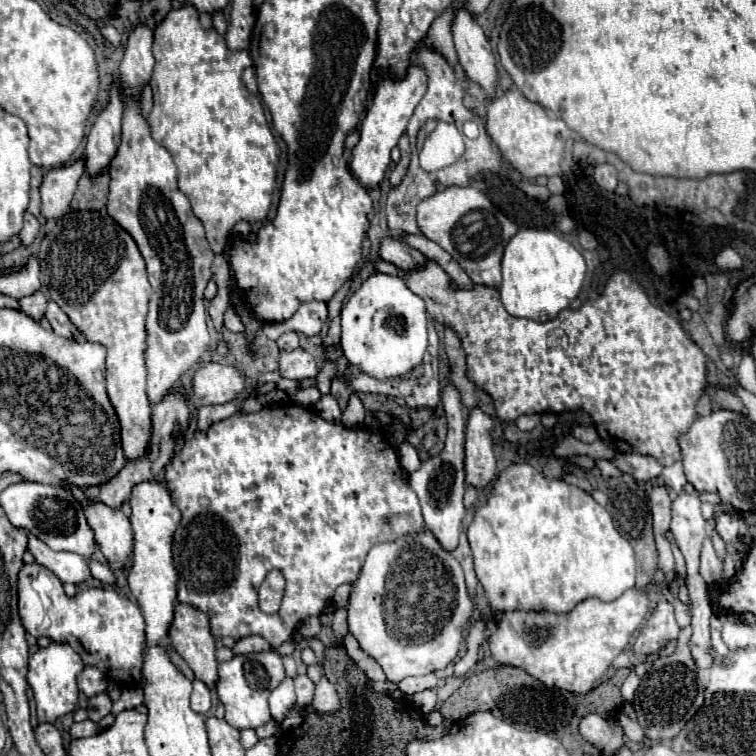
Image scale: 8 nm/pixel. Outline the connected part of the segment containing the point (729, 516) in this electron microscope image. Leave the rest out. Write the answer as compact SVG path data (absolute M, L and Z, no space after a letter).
M719 510L717 512L717 520L715 520L715 530L723 538L723 542L729 544L737 534L743 534L745 532L745 524L739 518L739 514Z

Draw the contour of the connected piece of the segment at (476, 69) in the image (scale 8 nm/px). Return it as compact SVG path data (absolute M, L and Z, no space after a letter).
M465 8L457 10L451 24L451 32L453 32L459 64L467 74L467 78L479 84L485 92L495 94L495 86L497 86L495 56L491 52L491 44L483 28L477 24L473 14L467 12Z

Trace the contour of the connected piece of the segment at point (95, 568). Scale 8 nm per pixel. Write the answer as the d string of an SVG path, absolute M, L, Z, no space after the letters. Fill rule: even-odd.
M89 560L89 570L91 570L91 576L93 576L93 578L99 578L99 580L105 582L105 584L115 584L115 576L113 576L113 572L109 570L109 566L99 564L97 560Z

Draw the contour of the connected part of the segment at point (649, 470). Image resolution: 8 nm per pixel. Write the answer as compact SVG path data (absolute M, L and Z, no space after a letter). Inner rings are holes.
M627 452L627 454L617 454L611 464L615 464L623 474L633 476L635 480L653 480L661 474L661 464L651 458L651 456L643 456L643 454L635 454L635 452Z

